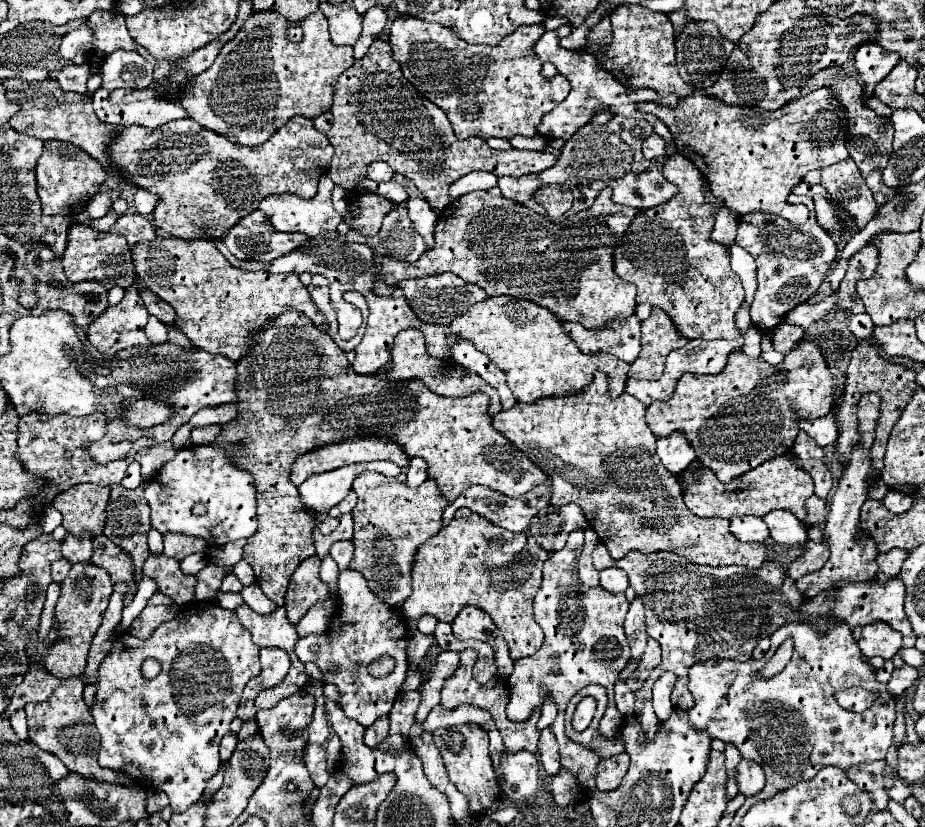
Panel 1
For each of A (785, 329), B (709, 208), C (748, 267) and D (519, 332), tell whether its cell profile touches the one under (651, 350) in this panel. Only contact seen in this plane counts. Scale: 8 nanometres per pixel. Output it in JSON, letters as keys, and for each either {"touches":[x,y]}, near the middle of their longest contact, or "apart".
{"A":"apart","B":{"touches":[671,321]},"C":"apart","D":{"touches":[628,371]}}

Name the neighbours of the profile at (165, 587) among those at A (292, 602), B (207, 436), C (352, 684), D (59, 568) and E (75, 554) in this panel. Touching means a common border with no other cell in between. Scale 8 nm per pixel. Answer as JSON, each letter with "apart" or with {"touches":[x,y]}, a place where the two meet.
{"A":"apart","B":"apart","C":"apart","D":"apart","E":"apart"}

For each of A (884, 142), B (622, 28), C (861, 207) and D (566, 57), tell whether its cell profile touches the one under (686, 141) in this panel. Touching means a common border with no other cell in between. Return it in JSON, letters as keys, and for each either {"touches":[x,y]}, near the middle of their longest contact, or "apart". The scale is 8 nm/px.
{"A":{"touches":[847,118]},"B":{"touches":[689,94]},"C":{"touches":[824,167]},"D":{"touches":[659,119]}}

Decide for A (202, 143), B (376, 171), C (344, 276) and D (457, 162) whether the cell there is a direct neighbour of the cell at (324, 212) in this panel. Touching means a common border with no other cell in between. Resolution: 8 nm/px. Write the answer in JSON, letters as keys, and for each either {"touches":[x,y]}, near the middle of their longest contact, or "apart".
{"A":{"touches":[294,193]},"B":"apart","C":{"touches":[322,233]},"D":{"touches":[330,177]}}

